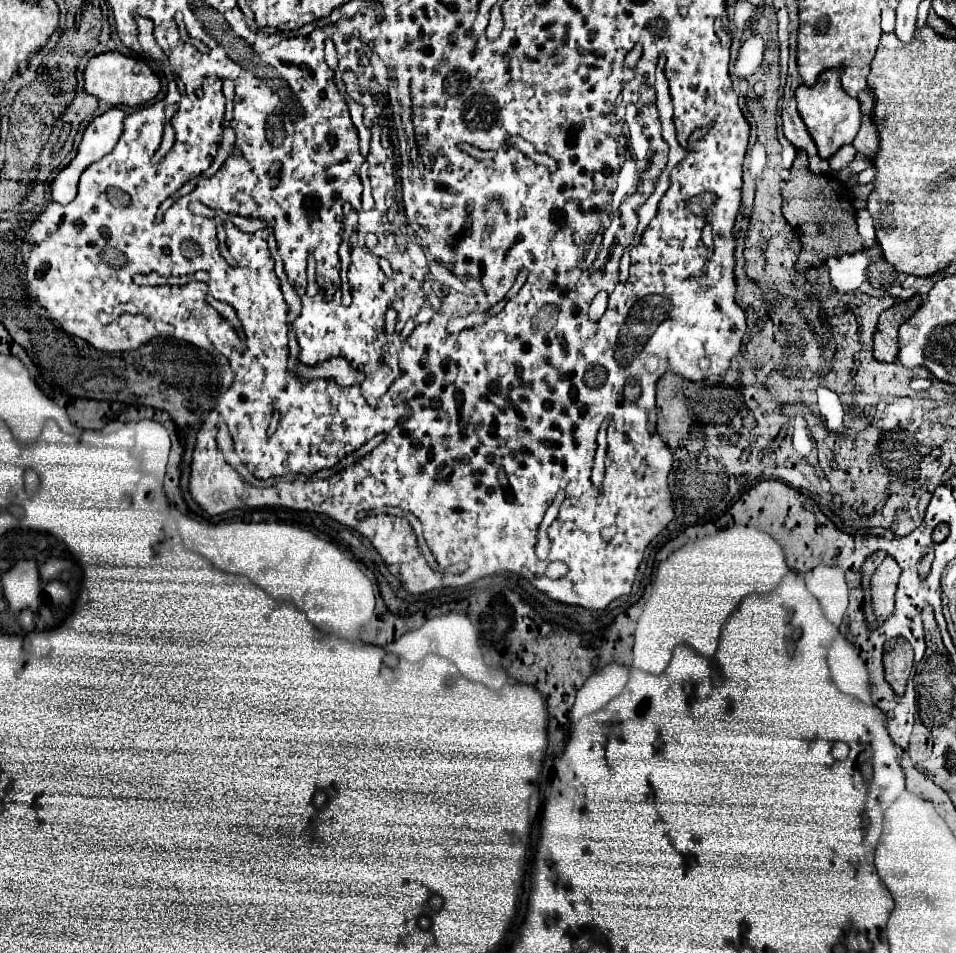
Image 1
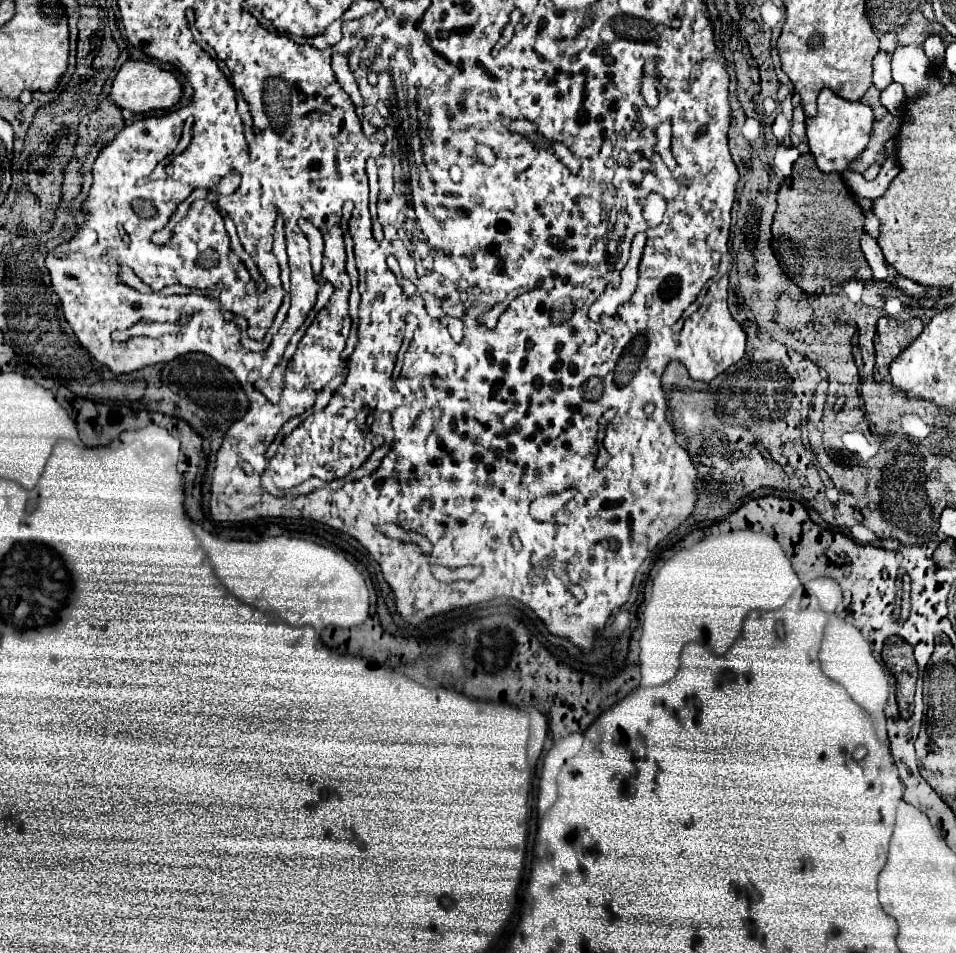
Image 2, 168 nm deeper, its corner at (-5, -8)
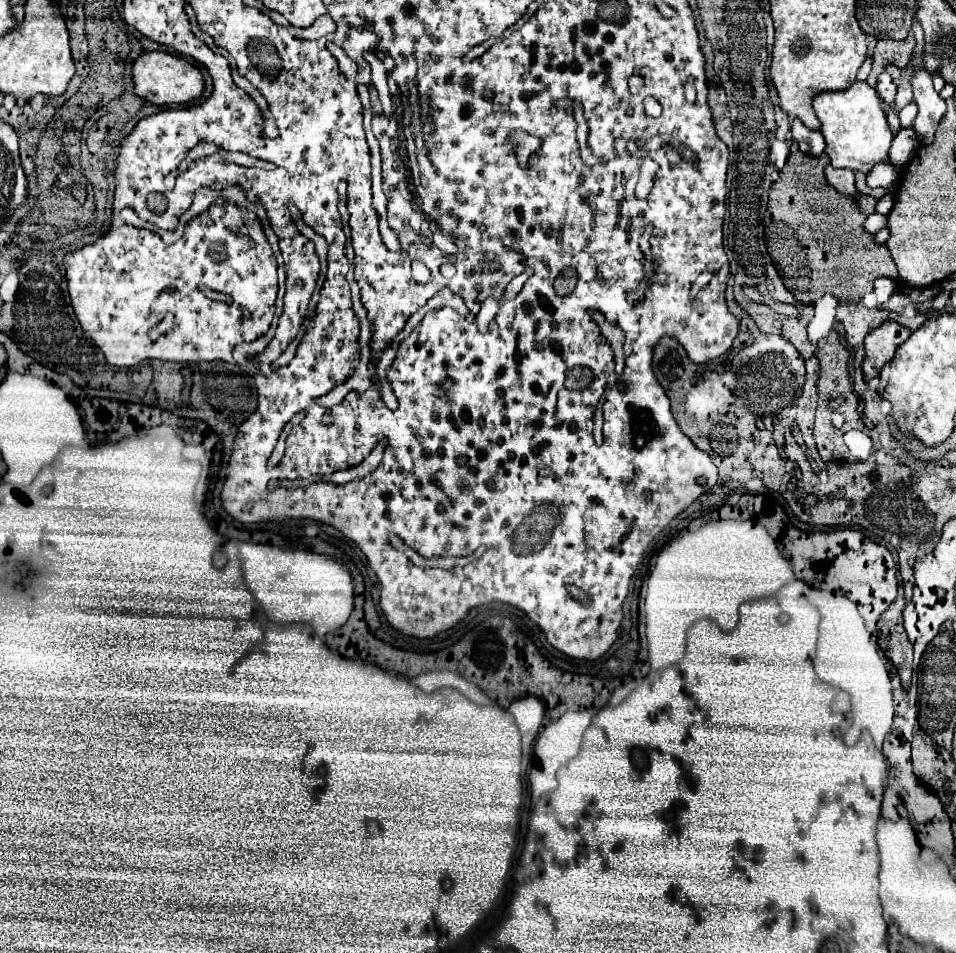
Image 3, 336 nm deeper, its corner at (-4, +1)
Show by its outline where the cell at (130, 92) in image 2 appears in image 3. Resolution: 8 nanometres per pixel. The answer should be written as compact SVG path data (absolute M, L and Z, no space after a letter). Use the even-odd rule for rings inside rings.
M165 51L141 53L141 57L133 61L131 75L133 75L135 95L151 105L183 105L203 93L203 77L199 69L193 67L183 57Z

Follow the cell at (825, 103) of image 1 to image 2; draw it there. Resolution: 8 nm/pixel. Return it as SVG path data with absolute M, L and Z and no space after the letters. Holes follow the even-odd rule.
M824 88L818 94L818 114L806 120L810 152L814 154L818 168L822 172L838 172L838 174L848 170L848 166L856 162L864 152L864 148L868 146L872 122L874 122L874 112L868 104L864 104L862 100L856 102L844 100L832 94L832 90Z

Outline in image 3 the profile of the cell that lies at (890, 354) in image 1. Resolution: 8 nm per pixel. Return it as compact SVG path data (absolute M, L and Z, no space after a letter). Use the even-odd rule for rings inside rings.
M885 321L865 337L865 363L863 377L869 381L879 375L881 367L893 359L895 349L909 339L913 331L909 327L899 325L897 321Z

